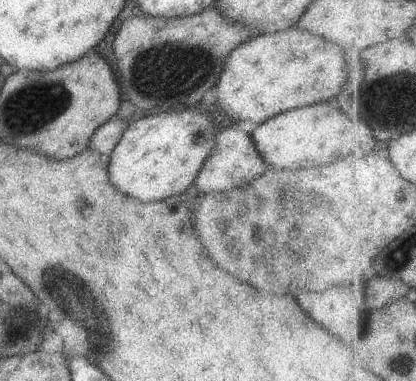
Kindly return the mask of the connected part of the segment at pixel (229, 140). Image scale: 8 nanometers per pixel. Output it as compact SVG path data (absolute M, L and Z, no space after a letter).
M231 124L217 130L211 154L201 162L201 168L192 183L199 192L225 192L231 188L245 186L268 168L263 158L257 154L257 148L251 137L244 131L238 130L236 124Z

